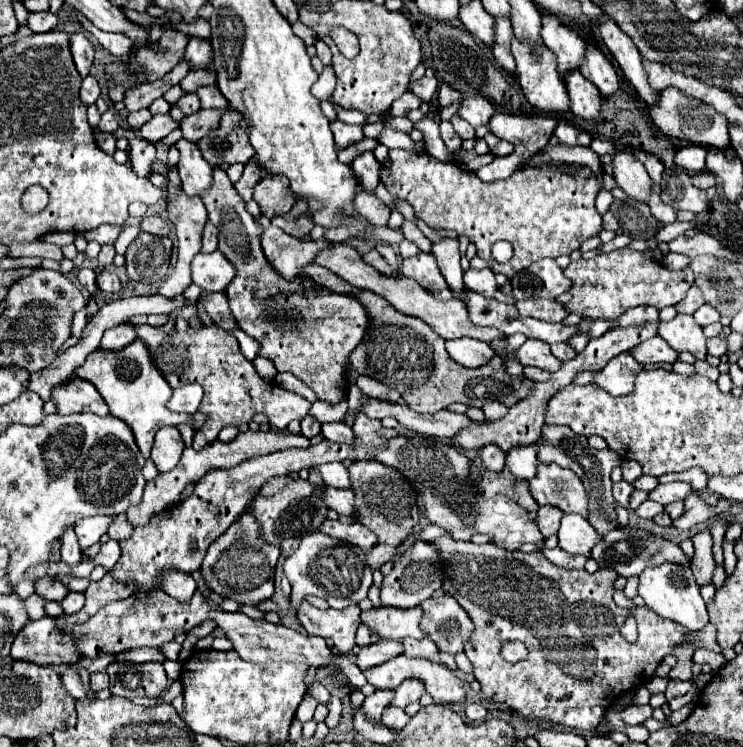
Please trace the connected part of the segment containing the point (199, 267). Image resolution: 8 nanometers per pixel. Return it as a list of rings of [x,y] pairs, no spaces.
[[[219,251],[207,255],[205,253],[195,255],[191,263],[191,271],[193,271],[193,283],[209,291],[225,291],[229,281],[237,273],[229,263],[229,259]]]

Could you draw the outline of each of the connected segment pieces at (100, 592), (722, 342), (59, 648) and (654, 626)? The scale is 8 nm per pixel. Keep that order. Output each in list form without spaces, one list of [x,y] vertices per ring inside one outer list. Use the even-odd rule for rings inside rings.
[[[109,573],[101,581],[91,581],[89,589],[85,591],[85,607],[73,615],[59,615],[59,621],[65,621],[67,625],[77,625],[77,621],[89,621],[101,607],[113,601],[121,601],[125,597],[131,597],[139,589],[129,589],[129,585],[121,585],[121,581],[113,581]]]
[[[711,337],[707,339],[707,351],[715,357],[721,357],[727,353],[727,337]]]
[[[51,617],[29,621],[15,637],[11,659],[29,661],[35,665],[69,665],[77,663],[81,655],[73,645],[69,633],[61,633]]]
[[[439,537],[435,547],[445,563],[443,591],[455,597],[475,623],[475,631],[465,645],[465,655],[473,663],[473,675],[481,683],[481,693],[489,701],[505,703],[525,717],[563,723],[567,729],[591,731],[603,719],[603,713],[611,707],[619,693],[645,685],[663,657],[671,655],[679,643],[695,635],[693,631],[659,617],[651,609],[635,607],[633,617],[637,619],[639,637],[635,643],[625,641],[619,629],[629,611],[617,607],[613,601],[613,584],[618,578],[614,569],[601,568],[595,573],[587,573],[585,569],[565,571],[547,561],[541,551],[505,551],[493,543],[475,545],[469,541],[455,541],[451,537]],[[505,641],[525,643],[529,657],[515,665],[507,663],[499,653],[499,645]]]

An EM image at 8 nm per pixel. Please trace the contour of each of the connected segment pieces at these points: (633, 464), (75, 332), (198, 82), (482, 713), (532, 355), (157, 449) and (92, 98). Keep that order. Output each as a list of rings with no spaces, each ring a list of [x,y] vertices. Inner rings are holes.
[[[624,459],[621,463],[621,469],[623,479],[630,483],[642,475],[642,468],[640,464],[634,460]]]
[[[86,307],[76,312],[73,316],[72,321],[72,330],[71,333],[73,336],[81,336],[83,329],[85,328],[87,320],[87,311]]]
[[[209,65],[209,69],[193,69],[189,71],[189,75],[179,83],[185,93],[193,93],[203,85],[213,85],[217,81],[217,75],[213,73],[213,65]]]
[[[471,703],[465,707],[465,715],[469,722],[484,721],[487,717],[487,709],[479,703]]]
[[[527,339],[519,349],[517,349],[517,361],[521,365],[533,365],[539,369],[545,369],[549,373],[555,373],[561,367],[561,361],[551,355],[551,349],[547,343],[537,341],[537,339]]]
[[[163,427],[155,435],[151,459],[153,459],[155,467],[161,473],[165,473],[165,471],[171,471],[179,463],[179,457],[183,453],[183,449],[185,449],[185,443],[181,439],[179,429],[177,427]]]
[[[87,75],[81,83],[81,101],[85,105],[93,105],[97,99],[99,99],[99,85],[91,75]]]

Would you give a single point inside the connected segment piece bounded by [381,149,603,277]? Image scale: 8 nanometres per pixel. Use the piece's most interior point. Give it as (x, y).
(543, 211)

